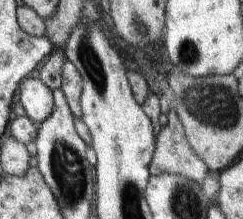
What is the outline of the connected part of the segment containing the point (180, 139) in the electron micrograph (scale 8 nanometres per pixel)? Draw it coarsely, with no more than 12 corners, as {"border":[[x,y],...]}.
{"border":[[173,109],[156,135],[148,172],[202,186],[208,166]]}

